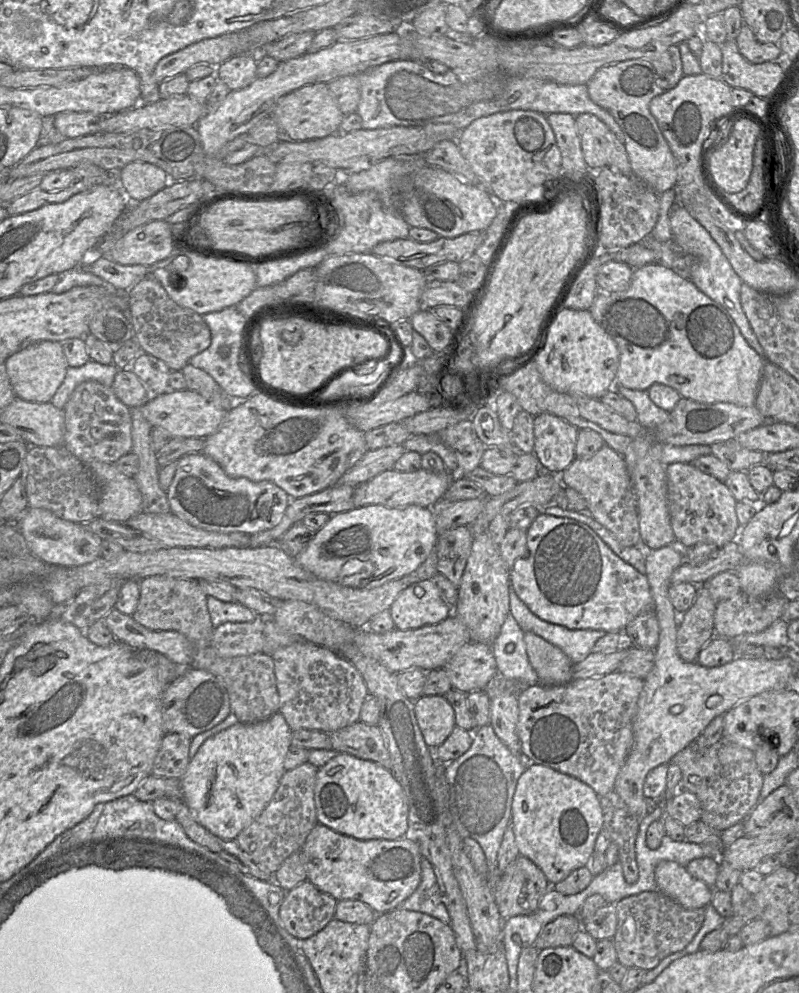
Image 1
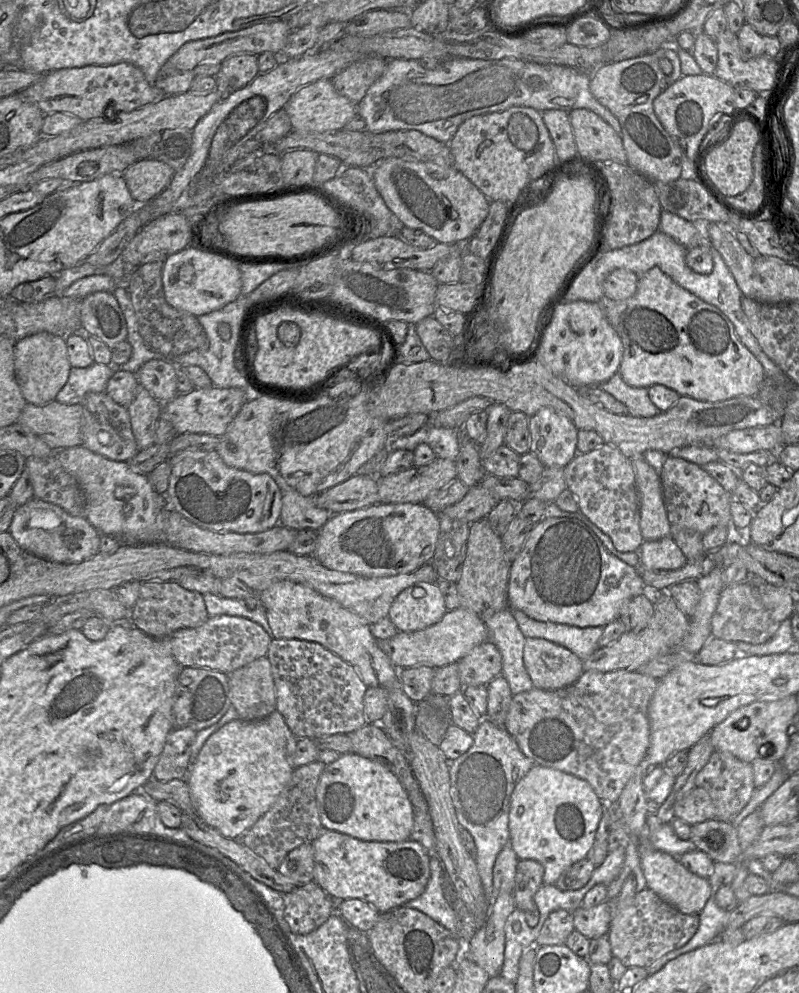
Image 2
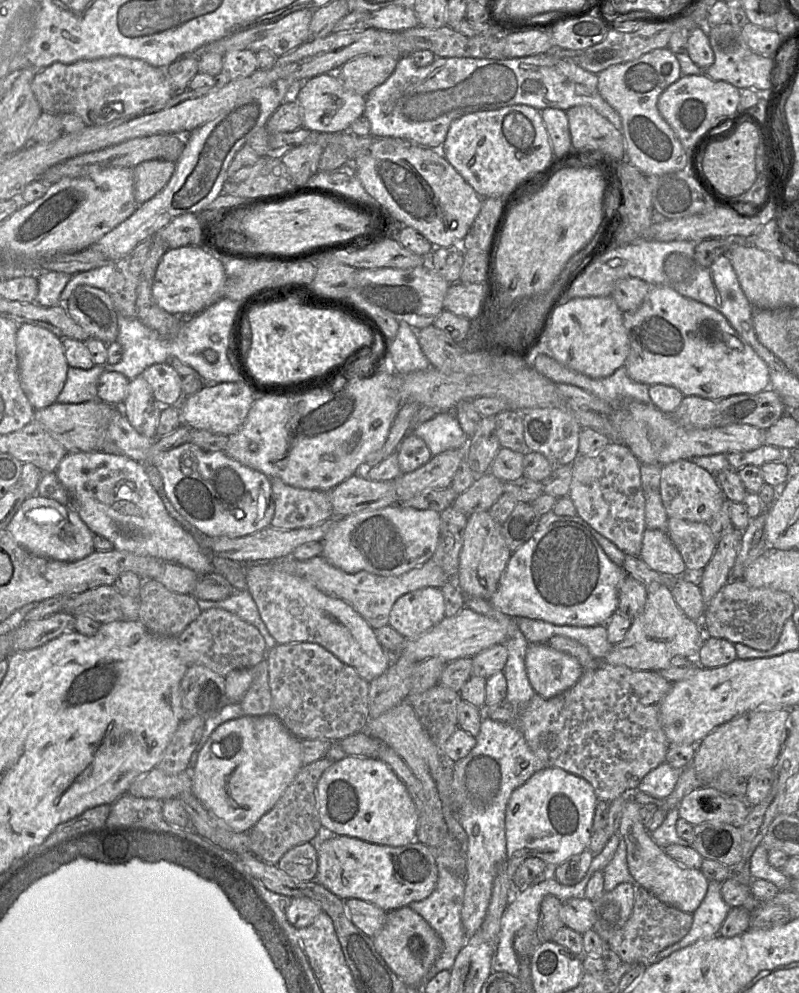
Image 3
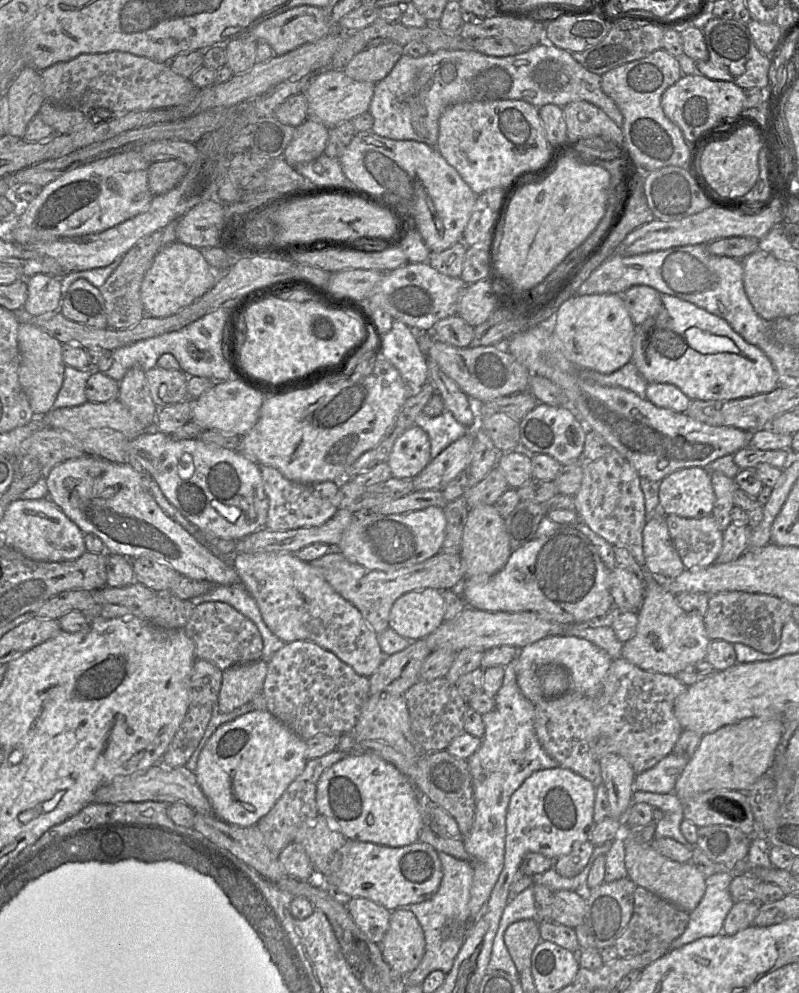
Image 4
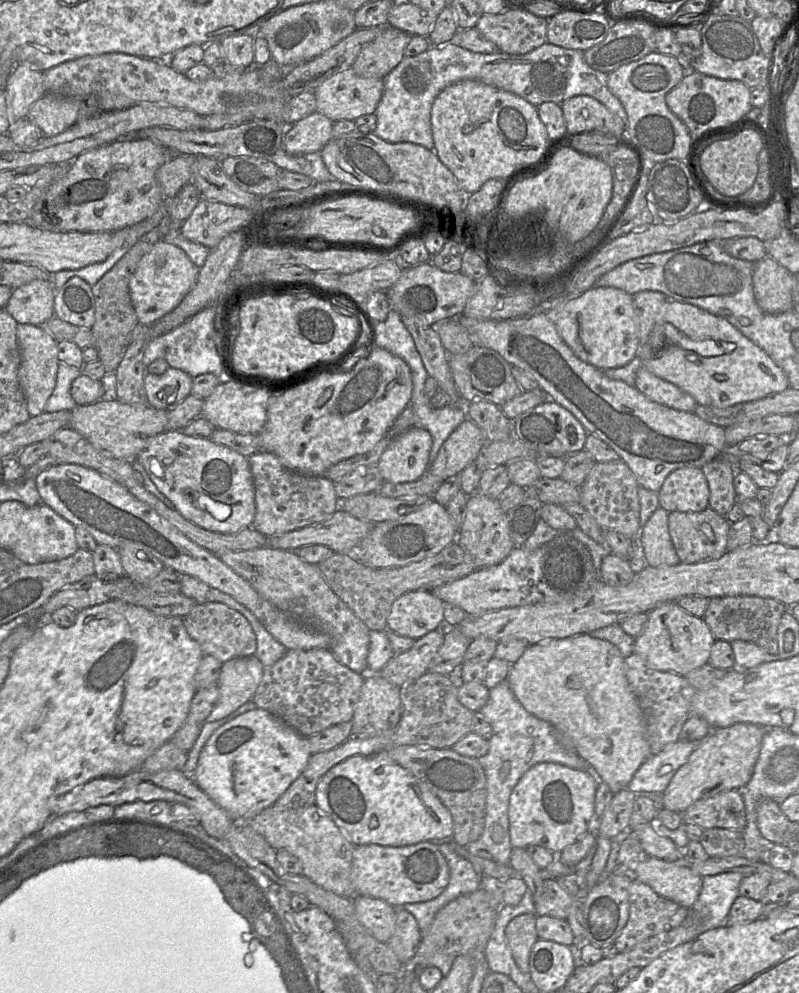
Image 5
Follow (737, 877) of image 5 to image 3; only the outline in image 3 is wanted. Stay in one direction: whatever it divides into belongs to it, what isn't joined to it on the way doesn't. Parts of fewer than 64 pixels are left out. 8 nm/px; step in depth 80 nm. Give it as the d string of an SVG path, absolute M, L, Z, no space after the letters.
M709 882L707 893L693 915L690 931L679 942L665 948L653 958L653 964L670 956L672 953L698 941L715 937L726 916L732 909L721 895L723 882Z

